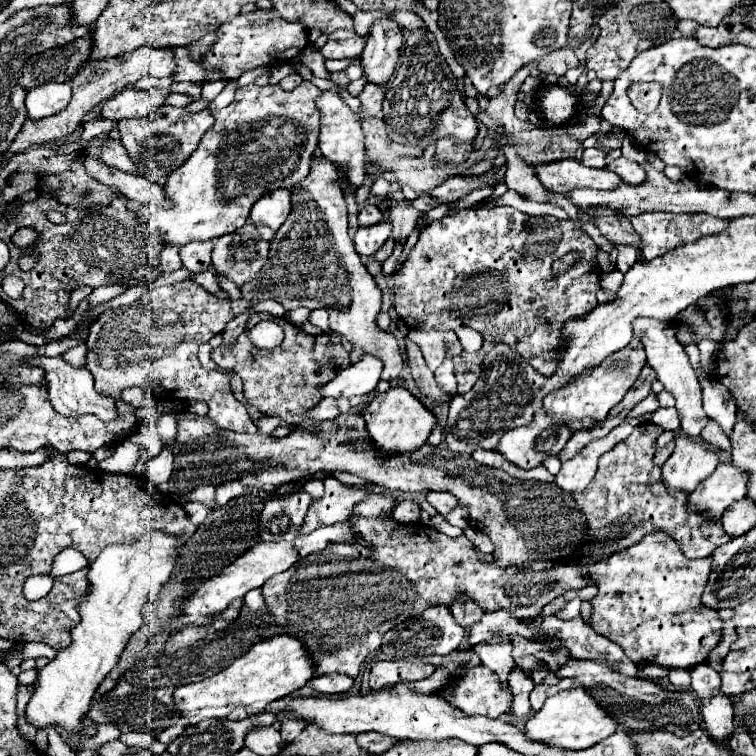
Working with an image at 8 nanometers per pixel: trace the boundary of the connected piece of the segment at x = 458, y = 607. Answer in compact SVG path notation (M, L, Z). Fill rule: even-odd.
M459 600L459 604L451 604L451 614L455 622L469 632L481 620L483 610L477 608L477 604L471 604L471 600Z

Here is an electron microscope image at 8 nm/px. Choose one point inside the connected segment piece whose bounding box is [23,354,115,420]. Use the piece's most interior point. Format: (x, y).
(71, 390)

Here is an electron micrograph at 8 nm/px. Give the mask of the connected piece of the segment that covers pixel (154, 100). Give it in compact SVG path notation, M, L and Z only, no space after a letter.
M125 88L119 94L111 96L101 104L99 116L111 118L111 120L123 120L123 118L143 118L155 112L163 104L163 98L169 94L169 90L135 90Z

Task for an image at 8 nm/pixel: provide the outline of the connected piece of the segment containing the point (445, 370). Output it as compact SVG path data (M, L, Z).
M452 358L445 360L445 362L435 370L435 380L437 380L437 384L439 384L445 392L457 394L457 390L455 390L455 374Z

